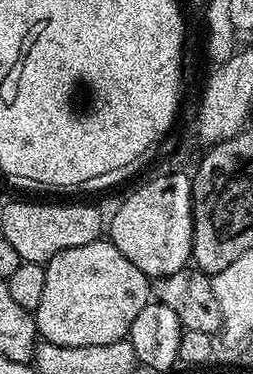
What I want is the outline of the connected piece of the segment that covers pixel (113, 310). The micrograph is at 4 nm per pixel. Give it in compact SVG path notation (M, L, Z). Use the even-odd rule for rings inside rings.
M104 237L90 241L90 245L62 249L44 264L44 272L46 285L34 314L39 338L45 343L77 347L127 339L134 317L153 298L150 276L142 273L134 261L126 261L122 249Z

